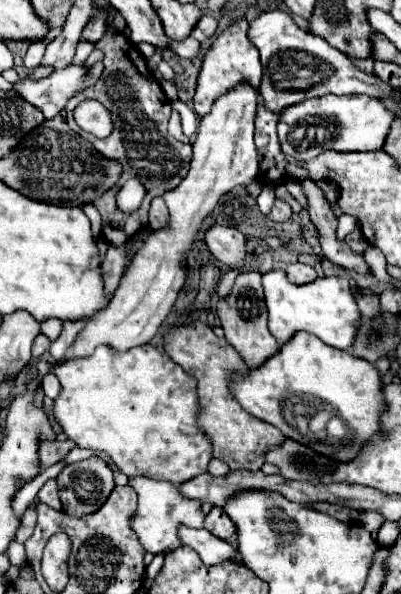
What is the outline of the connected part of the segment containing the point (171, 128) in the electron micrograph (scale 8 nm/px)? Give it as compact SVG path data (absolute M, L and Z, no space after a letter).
M175 110L171 113L169 119L168 132L171 136L180 142L190 143L190 140L188 140L188 138L185 137L183 133L180 114Z

